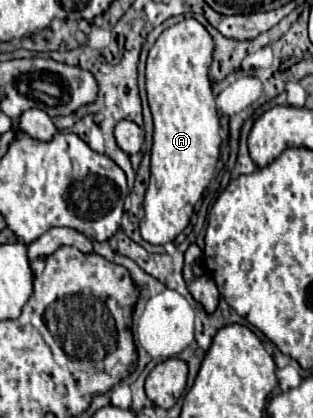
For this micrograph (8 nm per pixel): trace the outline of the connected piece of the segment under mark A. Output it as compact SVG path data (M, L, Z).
M183 19L165 29L148 53L145 84L155 131L141 237L151 245L173 241L189 225L195 203L213 179L213 169L219 159L221 127L209 81L211 55L213 39L195 19Z

